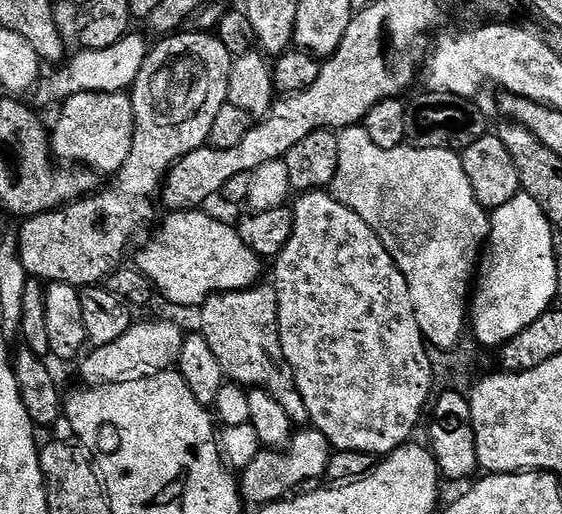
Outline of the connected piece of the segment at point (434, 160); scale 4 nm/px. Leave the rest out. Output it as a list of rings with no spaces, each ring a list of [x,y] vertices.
[[[362,124],[338,130],[338,135],[337,175],[329,186],[331,196],[369,223],[385,251],[389,251],[397,263],[401,275],[405,275],[423,340],[437,349],[454,349],[460,344],[462,337],[459,336],[463,329],[465,333],[469,321],[469,294],[487,243],[487,233],[491,230],[488,210],[477,203],[477,195],[473,195],[462,156],[454,149],[416,149],[406,143],[396,149],[377,147]]]

